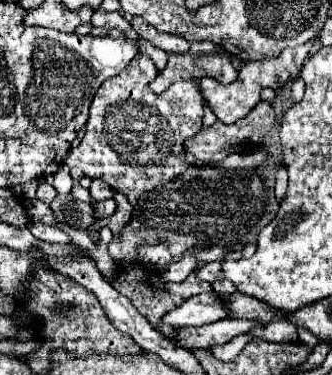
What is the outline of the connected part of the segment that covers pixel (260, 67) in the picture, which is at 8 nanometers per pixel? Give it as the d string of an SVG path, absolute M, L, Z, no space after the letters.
M316 39L300 45L300 47L292 47L292 49L284 49L278 57L274 59L260 59L260 61L244 61L240 71L238 71L238 79L230 85L224 85L212 77L202 77L200 79L200 85L202 85L202 93L206 97L206 101L210 103L212 111L216 113L216 117L222 121L222 123L234 123L238 121L240 117L248 115L248 111L260 101L260 89L262 87L282 87L286 85L292 77L298 77L300 73L300 67L304 65L304 59L308 57L312 45L316 43Z

